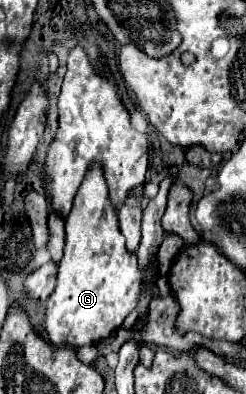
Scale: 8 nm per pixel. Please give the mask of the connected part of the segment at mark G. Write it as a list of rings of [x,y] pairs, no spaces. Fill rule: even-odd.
[[[95,163],[85,173],[85,179],[73,199],[71,213],[65,219],[65,255],[59,261],[59,279],[57,287],[47,299],[45,311],[45,335],[51,345],[57,347],[81,347],[97,345],[107,339],[115,329],[119,329],[125,317],[137,307],[141,293],[141,271],[137,265],[137,255],[129,253],[125,247],[125,237],[119,231],[117,211],[109,199],[107,181],[103,177],[103,167]]]

